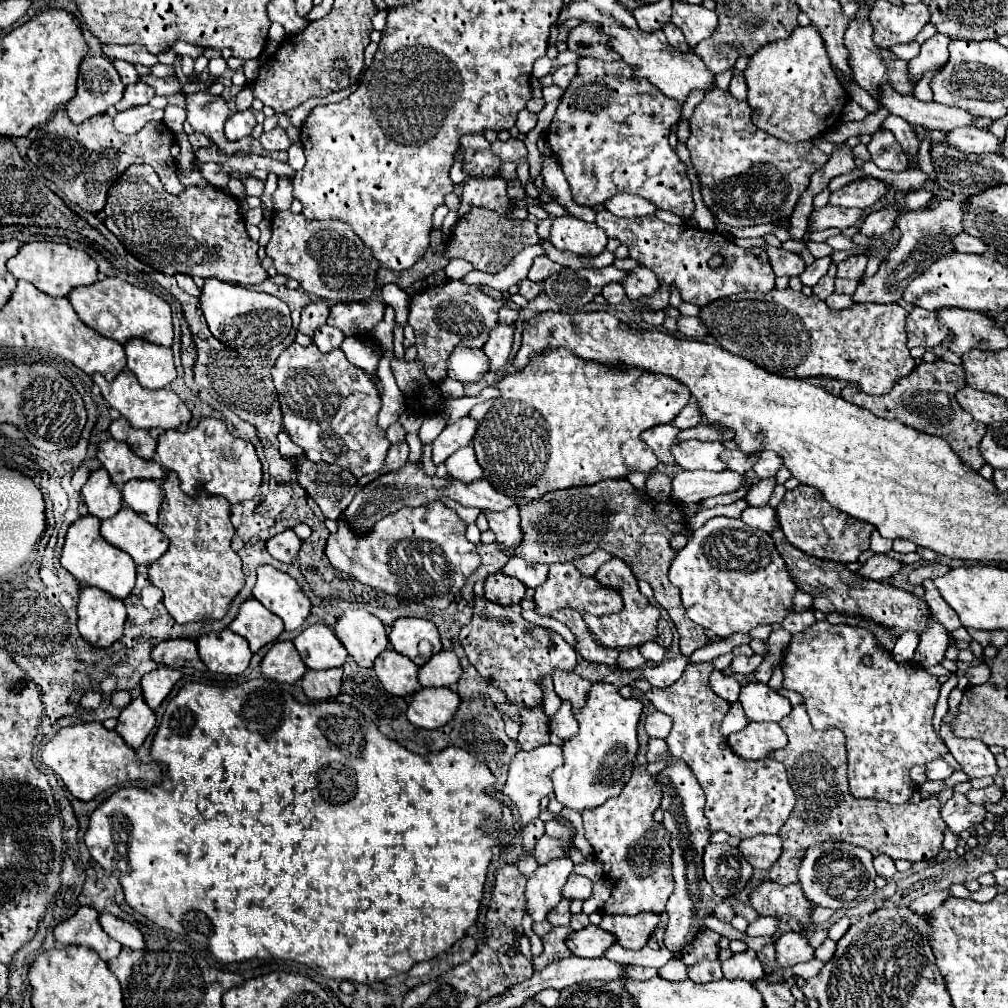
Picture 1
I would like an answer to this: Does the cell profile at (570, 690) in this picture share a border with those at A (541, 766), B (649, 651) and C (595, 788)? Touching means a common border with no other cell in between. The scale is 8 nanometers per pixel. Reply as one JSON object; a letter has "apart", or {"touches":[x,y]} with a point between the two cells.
{"A":"apart","B":"apart","C":{"touches":[586,700]}}

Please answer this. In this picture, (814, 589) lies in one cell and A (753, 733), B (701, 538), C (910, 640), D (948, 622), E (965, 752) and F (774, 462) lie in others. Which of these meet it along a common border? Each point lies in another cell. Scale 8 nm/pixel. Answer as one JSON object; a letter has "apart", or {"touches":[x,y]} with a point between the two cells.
{"A":"apart","B":{"touches":[783,560]},"C":{"touches":[909,630]},"D":{"touches":[926,603]},"E":"apart","F":"apart"}

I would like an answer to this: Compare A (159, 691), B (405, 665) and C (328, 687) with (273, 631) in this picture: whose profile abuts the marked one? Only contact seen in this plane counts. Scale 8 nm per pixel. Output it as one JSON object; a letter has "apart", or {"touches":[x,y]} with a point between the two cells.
{"A":"apart","B":"apart","C":"apart"}

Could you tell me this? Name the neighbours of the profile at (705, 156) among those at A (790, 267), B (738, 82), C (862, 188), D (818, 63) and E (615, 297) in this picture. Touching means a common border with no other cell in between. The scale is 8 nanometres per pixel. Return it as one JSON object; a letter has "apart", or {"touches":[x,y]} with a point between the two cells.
{"A":"apart","B":{"touches":[734,96]},"C":"apart","D":{"touches":[774,135]},"E":"apart"}

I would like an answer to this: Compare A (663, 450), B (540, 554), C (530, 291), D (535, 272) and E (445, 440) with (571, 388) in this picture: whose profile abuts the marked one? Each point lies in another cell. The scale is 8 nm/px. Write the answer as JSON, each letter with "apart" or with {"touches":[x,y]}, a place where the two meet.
{"A":{"touches":[645,442]},"B":{"touches":[575,486]},"C":"apart","D":"apart","E":{"touches":[475,435]}}

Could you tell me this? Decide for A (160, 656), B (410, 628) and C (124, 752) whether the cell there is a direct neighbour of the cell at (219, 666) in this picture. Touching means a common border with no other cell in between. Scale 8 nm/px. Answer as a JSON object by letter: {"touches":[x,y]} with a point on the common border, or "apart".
{"A":{"touches":[197,651]},"B":"apart","C":"apart"}

